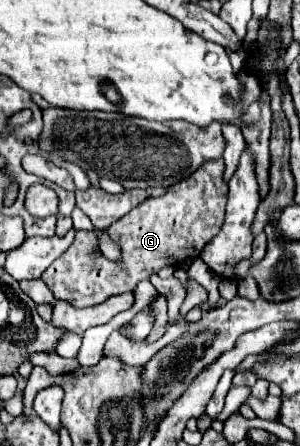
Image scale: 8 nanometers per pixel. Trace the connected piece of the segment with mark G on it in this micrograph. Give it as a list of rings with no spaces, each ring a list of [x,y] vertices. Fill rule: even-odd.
[[[222,158],[204,162],[192,176],[184,178],[184,182],[178,182],[178,184],[170,186],[164,196],[146,198],[142,204],[138,204],[126,216],[122,216],[120,220],[110,224],[106,228],[106,232],[120,246],[122,256],[120,256],[118,262],[112,262],[110,258],[106,258],[100,252],[96,230],[78,230],[76,240],[72,242],[72,246],[60,258],[56,258],[50,264],[50,268],[46,268],[42,272],[40,278],[52,290],[56,300],[64,300],[64,302],[68,302],[76,308],[86,308],[86,306],[102,304],[104,300],[108,300],[114,294],[132,292],[140,280],[148,280],[150,274],[158,274],[162,268],[168,268],[172,264],[180,266],[186,260],[198,258],[202,248],[218,234],[218,230],[224,222],[224,206],[226,206],[226,200],[228,200],[228,182],[224,180],[224,168],[226,166],[224,166]]]

